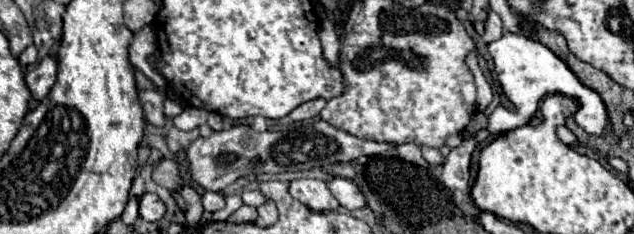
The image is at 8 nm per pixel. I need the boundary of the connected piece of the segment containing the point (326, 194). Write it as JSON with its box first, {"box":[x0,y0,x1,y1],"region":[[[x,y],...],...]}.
{"box":[289,179,339,211],"region":[[[319,179],[291,181],[289,193],[313,211],[335,211],[335,209],[339,209],[339,201],[333,197],[333,193],[325,185],[325,181],[319,181]]]}

